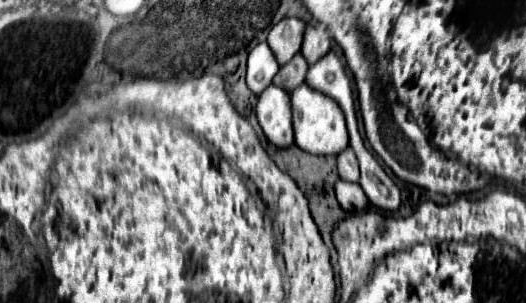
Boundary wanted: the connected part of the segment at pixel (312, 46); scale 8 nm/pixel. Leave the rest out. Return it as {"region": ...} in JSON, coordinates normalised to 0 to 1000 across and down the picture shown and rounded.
{"region":[[[584,86],[576,158],[572,158],[572,178],[580,185],[584,211],[599,211],[625,165],[629,165],[629,132],[625,132],[618,92],[614,86]]]}

